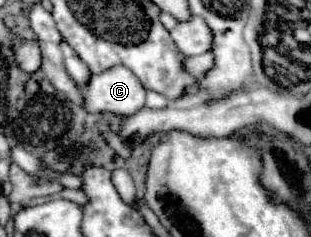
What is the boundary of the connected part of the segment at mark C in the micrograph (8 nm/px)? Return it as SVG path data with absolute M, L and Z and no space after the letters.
M114 66L104 74L94 74L86 86L86 110L110 112L116 116L128 116L144 108L146 90L126 66Z

